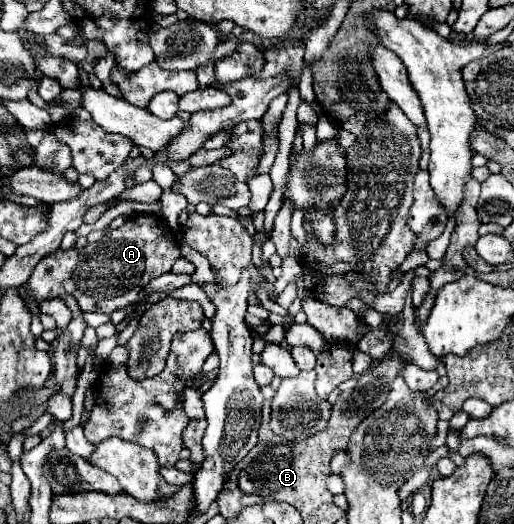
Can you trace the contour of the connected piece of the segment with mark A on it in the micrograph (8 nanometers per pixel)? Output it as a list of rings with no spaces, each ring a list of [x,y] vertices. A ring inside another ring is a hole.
[[[137,213],[127,217],[119,229],[113,229],[99,243],[87,243],[81,249],[57,249],[45,255],[29,277],[33,297],[41,301],[69,293],[77,299],[81,311],[97,311],[107,315],[133,305],[139,291],[151,279],[169,273],[175,259],[181,257],[179,245],[173,241],[165,225],[167,221],[157,213]]]

